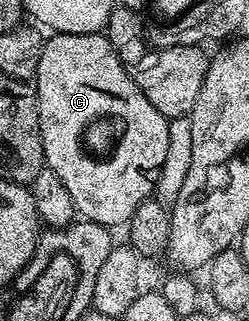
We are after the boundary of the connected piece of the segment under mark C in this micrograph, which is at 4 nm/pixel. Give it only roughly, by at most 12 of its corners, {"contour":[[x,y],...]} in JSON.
{"contour":[[53,33],[46,166],[78,214],[124,226],[155,189],[168,117],[100,33]]}

